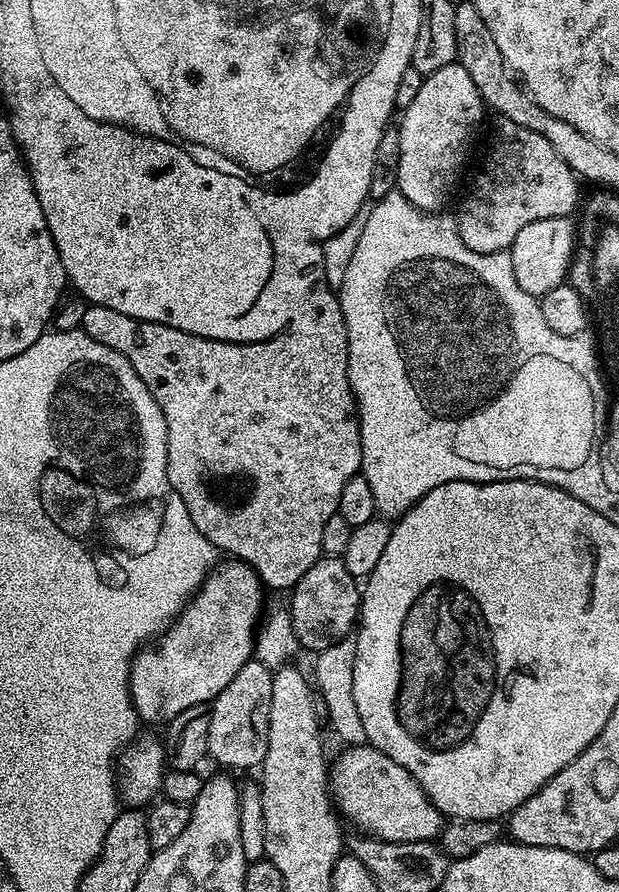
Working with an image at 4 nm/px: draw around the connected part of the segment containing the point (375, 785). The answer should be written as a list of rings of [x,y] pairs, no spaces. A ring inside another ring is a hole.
[[[369,743],[354,744],[343,750],[345,752],[330,764],[330,795],[335,811],[345,821],[348,819],[350,823],[357,824],[361,833],[390,842],[435,841],[439,837],[446,824],[445,817],[433,806],[416,779],[402,766],[398,766],[394,758],[386,758],[386,754],[382,754]]]

